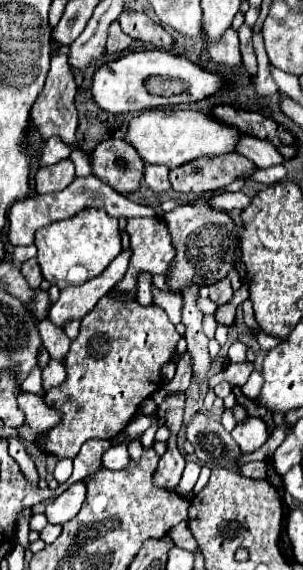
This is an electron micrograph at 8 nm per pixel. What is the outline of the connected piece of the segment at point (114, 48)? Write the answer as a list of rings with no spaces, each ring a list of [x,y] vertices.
[[[112,22],[110,32],[108,32],[108,46],[106,46],[106,52],[108,52],[108,54],[122,52],[122,50],[126,50],[130,44],[132,44],[132,38],[126,36],[126,34],[122,34],[122,28],[118,26],[118,22]]]

